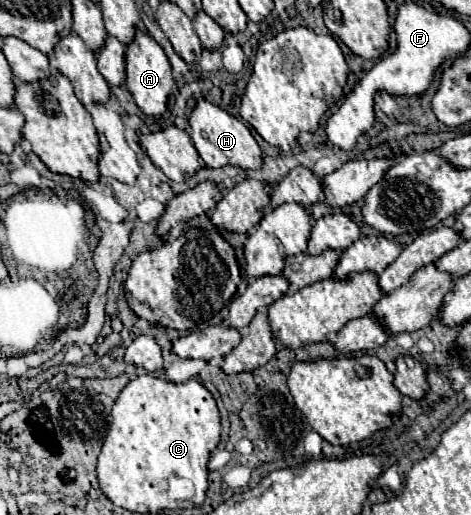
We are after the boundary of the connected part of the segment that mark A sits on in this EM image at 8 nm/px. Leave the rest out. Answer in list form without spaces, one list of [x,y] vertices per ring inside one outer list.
[[[143,29],[137,31],[131,45],[127,45],[127,91],[133,95],[139,111],[149,117],[161,117],[167,111],[167,101],[173,91],[173,77],[171,77],[171,65],[165,55],[165,51],[157,45],[153,37],[149,37]]]

